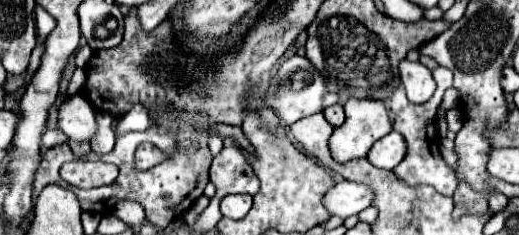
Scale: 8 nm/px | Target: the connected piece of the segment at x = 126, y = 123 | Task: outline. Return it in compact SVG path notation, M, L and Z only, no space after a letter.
M135 105L123 119L119 119L119 123L117 123L119 133L145 131L147 127L149 127L149 117L147 117L147 115L141 115L141 113L137 111L137 105Z

